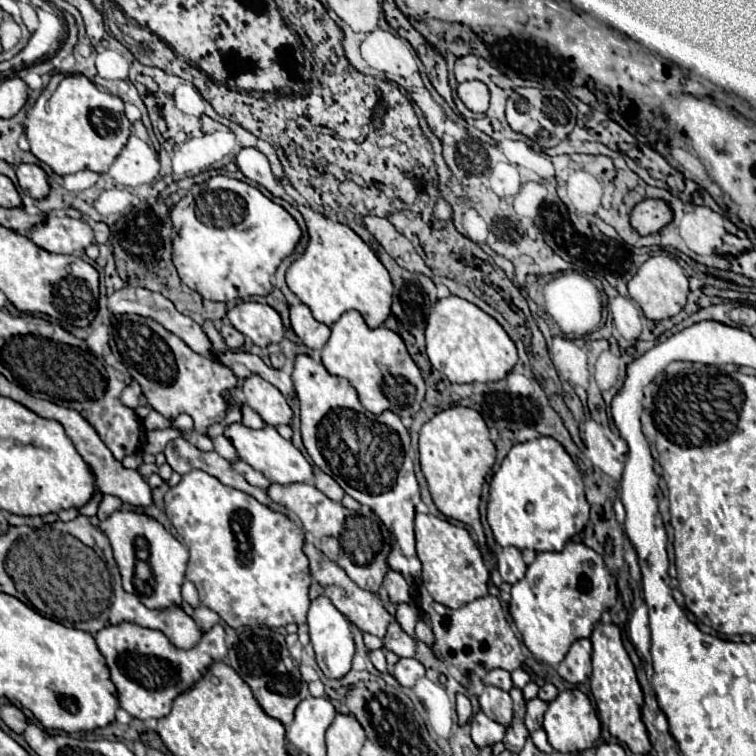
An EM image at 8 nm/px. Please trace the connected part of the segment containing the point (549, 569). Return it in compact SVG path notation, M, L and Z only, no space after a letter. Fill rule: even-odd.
M568 542L562 552L538 552L522 580L512 586L510 614L526 648L556 666L578 638L590 636L602 612L616 604L618 588L600 554L582 542Z

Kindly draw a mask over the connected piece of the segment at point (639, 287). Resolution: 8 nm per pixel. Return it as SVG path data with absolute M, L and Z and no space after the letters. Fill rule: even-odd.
M652 256L648 258L636 276L628 282L628 294L640 304L644 316L650 320L666 320L676 316L686 306L688 296L688 278L684 268L670 256Z

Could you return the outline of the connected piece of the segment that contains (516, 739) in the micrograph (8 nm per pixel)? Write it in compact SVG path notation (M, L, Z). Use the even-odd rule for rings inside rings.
M512 688L510 690L510 696L514 700L514 716L512 716L512 722L506 730L506 736L504 736L504 746L506 750L510 752L520 752L526 738L530 736L528 728L524 726L524 710L526 710L526 700L520 692L520 688Z

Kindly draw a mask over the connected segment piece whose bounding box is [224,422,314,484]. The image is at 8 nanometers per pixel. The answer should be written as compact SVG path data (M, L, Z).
M232 422L226 426L224 436L232 440L236 454L240 456L240 460L244 460L246 464L250 464L254 470L262 472L270 482L278 482L278 484L292 484L292 482L308 482L314 484L314 472L312 466L308 464L308 460L302 456L300 450L296 450L292 446L290 440L284 440L276 428L266 426L262 430L252 430L248 426L244 426L242 422Z

